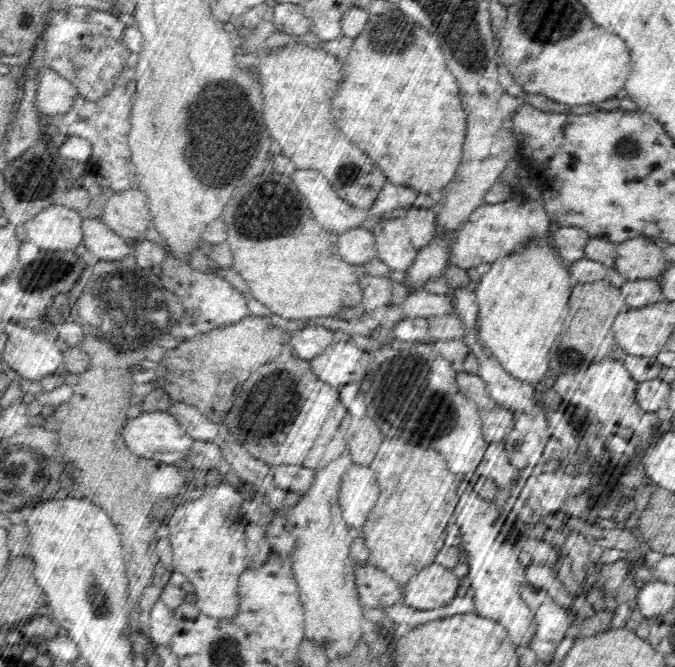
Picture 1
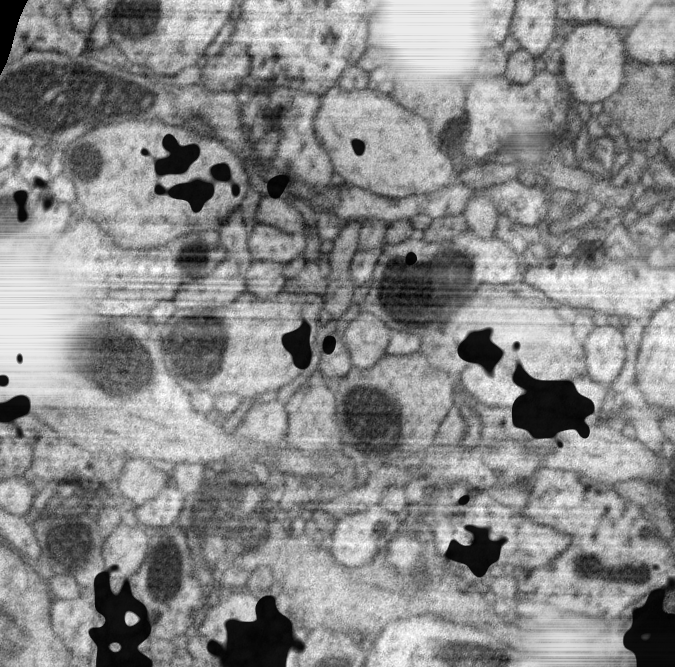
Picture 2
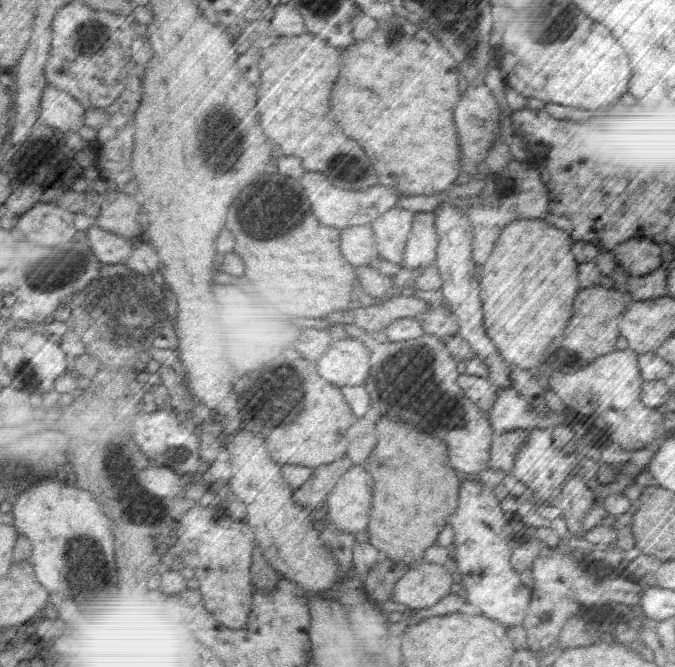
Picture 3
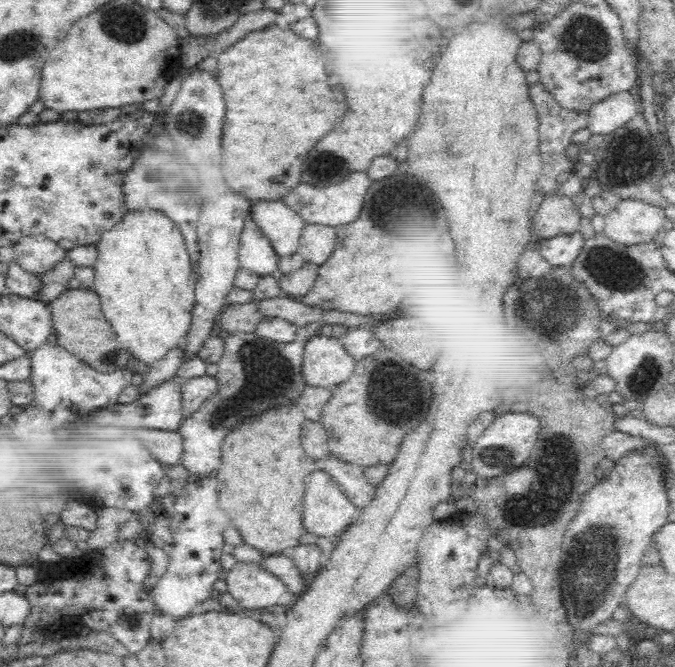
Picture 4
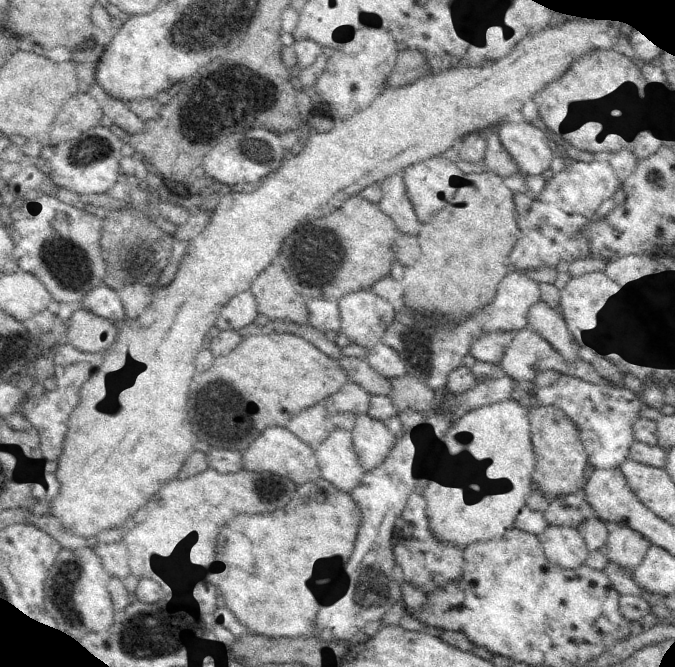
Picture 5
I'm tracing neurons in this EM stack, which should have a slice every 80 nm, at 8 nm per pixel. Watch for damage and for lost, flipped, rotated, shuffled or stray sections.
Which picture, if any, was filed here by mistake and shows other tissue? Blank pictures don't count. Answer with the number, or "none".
none

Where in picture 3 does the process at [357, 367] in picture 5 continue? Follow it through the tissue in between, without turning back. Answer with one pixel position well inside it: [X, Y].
[377, 318]

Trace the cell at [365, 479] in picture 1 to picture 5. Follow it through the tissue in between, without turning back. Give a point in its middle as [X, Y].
[430, 183]

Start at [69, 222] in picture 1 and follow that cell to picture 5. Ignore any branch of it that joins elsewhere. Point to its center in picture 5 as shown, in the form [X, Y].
[20, 295]

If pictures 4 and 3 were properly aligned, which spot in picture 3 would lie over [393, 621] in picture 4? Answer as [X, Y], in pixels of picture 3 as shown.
[281, 621]

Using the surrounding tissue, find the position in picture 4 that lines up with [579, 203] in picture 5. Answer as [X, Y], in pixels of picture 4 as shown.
[185, 562]

